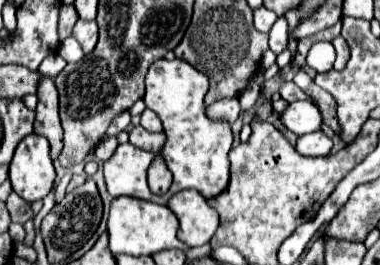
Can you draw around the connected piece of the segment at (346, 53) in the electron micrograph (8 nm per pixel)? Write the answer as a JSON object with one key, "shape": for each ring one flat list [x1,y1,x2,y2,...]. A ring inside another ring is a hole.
{"shape":[[336,37,334,41,332,41,332,45,334,45,334,49,336,49,336,63,334,63,334,69,336,71,342,71,344,67,346,67,346,63,348,63,348,59,350,59,350,47,348,47,348,43,342,39,342,37]]}

